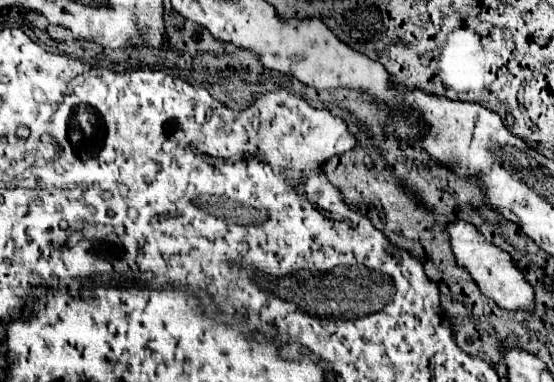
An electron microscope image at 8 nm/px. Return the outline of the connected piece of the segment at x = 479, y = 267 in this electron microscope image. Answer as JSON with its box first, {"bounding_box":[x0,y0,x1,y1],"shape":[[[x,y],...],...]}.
{"bounding_box":[445,220,533,310],"shape":[[[463,220],[445,224],[445,234],[449,236],[449,244],[453,248],[457,266],[465,268],[471,274],[483,296],[495,300],[505,310],[533,310],[533,288],[515,268],[507,252],[485,242],[485,238],[471,224],[465,224]]]}

